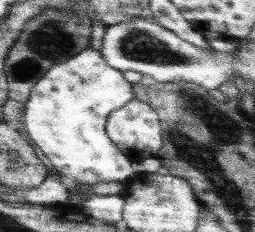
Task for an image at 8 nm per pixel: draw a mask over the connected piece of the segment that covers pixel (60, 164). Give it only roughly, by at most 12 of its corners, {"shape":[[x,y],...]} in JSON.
{"shape":[[99,49],[52,65],[25,101],[31,139],[89,185],[135,173],[107,135],[132,83]]}

